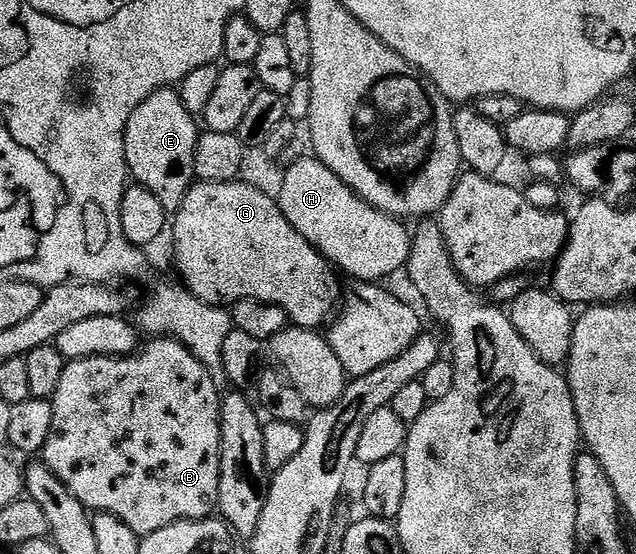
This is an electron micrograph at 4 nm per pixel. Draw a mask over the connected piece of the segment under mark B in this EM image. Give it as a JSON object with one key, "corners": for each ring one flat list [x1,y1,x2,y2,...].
{"corners":[[152,338,131,356,95,356,85,360,70,360,64,365,62,382,58,382,58,390,52,395,54,422,50,426,50,438,46,438,46,446,42,453,42,462,67,486,70,494,82,502,89,513,105,512,114,514,134,534,141,538,154,534,166,526,179,520,206,520,217,511,218,482,220,481,220,405,221,389,210,378,210,370,202,366,198,358,186,346,177,340]]}

